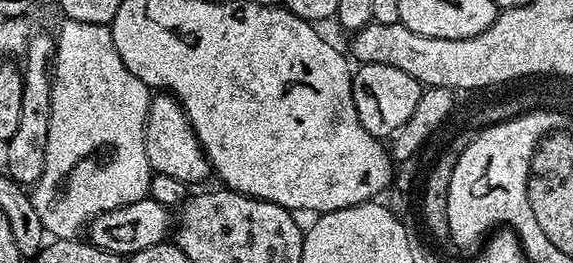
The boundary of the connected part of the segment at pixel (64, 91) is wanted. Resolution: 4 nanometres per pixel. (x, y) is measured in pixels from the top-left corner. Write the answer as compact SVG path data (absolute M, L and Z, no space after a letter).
M70 20L63 22L60 33L55 34L56 60L52 70L52 110L50 111L50 135L46 139L46 167L42 167L42 175L31 186L30 192L34 211L38 211L38 219L42 219L45 234L56 239L76 239L91 225L98 215L114 211L116 207L141 201L148 196L148 188L152 182L152 168L146 159L146 119L148 108L152 105L152 97L146 83L138 79L138 75L130 75L126 63L122 63L122 55L118 55L118 47L114 47L114 35L107 25L98 23L74 23Z

